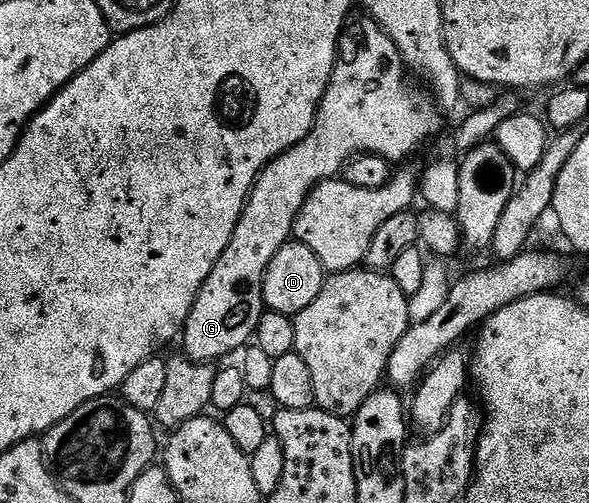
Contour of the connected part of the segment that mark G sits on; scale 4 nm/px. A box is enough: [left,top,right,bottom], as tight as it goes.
[180,19,443,362]

